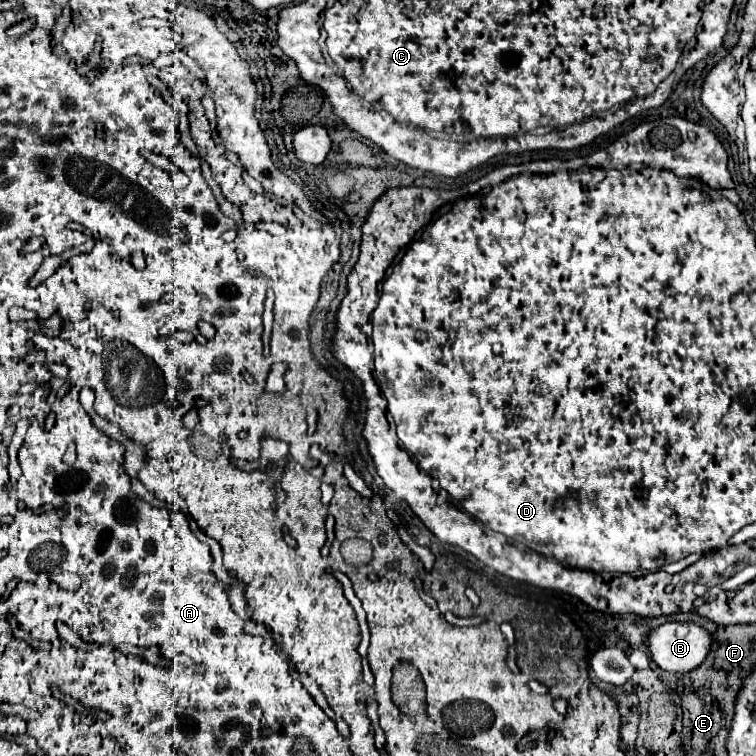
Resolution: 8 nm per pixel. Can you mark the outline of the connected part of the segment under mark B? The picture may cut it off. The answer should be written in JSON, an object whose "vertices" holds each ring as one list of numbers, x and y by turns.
{"vertices":[[665,623,649,633,653,661,665,671,693,671,711,651,713,635,697,623]]}

